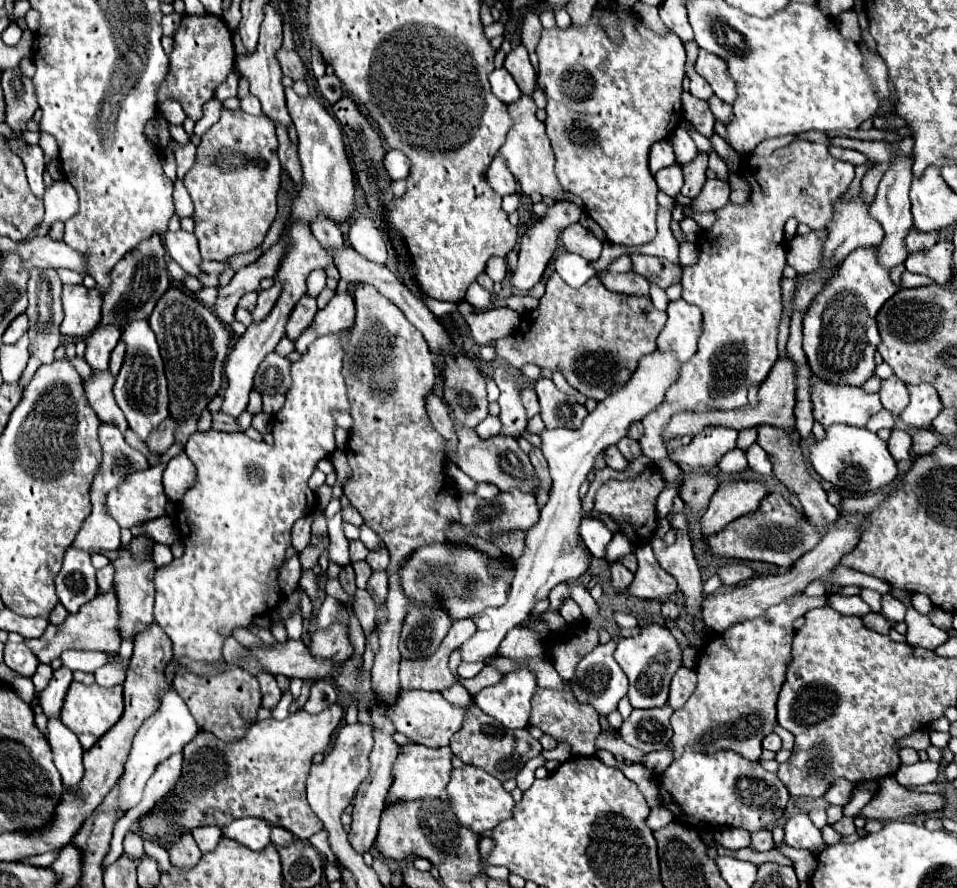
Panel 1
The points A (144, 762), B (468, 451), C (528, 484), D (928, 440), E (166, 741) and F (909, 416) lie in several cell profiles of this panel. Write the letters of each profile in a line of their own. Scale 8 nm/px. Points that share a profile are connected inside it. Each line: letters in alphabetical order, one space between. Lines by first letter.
A E
B C
D
F

